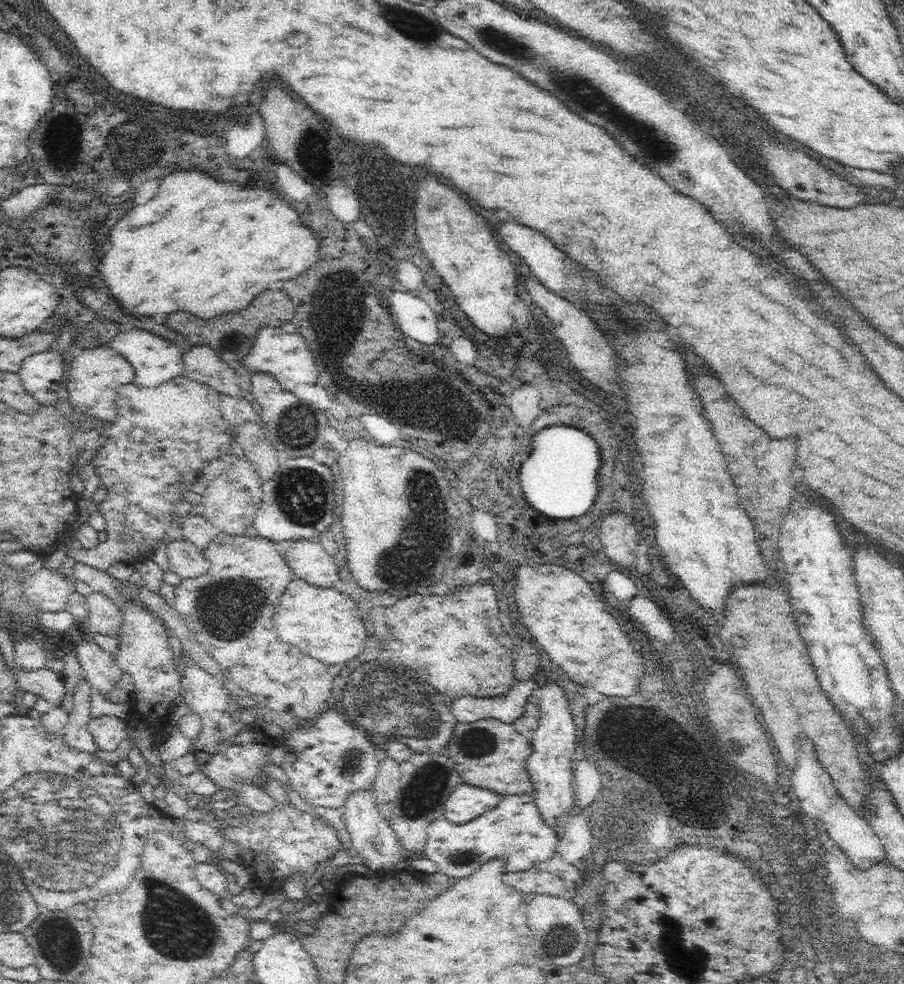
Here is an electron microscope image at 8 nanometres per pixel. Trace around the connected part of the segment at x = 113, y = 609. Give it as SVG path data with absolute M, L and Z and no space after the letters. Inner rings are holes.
M93 591L86 596L87 616L82 621L84 629L90 634L100 633L117 636L121 630L120 606L112 598Z

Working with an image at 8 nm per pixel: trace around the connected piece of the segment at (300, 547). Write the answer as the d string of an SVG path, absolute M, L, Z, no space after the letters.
M297 539L283 554L294 579L305 580L314 586L333 586L341 580L334 556L316 539Z

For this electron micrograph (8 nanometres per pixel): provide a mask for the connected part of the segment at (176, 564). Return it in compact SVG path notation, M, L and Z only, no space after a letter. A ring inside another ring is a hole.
M180 538L167 544L168 569L184 578L195 578L204 574L212 564L204 557L202 549L192 542Z

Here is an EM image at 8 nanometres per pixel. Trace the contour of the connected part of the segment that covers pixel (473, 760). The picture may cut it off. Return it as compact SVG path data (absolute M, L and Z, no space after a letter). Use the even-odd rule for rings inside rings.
M484 718L472 723L458 722L442 752L454 761L462 782L482 786L498 795L521 795L534 791L534 784L526 771L526 758L532 750L534 747L530 740L514 730L510 723Z

